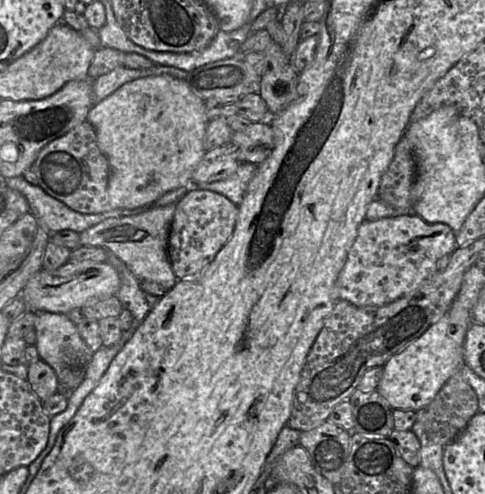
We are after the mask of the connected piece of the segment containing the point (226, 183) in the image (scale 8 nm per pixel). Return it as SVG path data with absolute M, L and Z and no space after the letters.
M241 163L229 178L211 183L198 183L199 190L209 190L224 195L239 206L246 194L248 184L255 174L257 165Z

